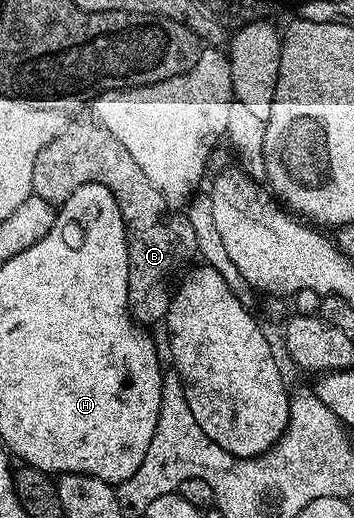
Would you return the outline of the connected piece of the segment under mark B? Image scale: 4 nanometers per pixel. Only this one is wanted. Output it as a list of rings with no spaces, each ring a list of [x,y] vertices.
[[[69,122],[64,131],[58,133],[58,137],[54,137],[54,141],[50,141],[50,145],[42,149],[42,153],[38,153],[38,161],[34,161],[32,193],[53,205],[59,205],[65,203],[70,193],[74,193],[74,189],[82,185],[97,181],[110,181],[112,192],[120,206],[128,238],[128,309],[132,312],[132,318],[141,325],[156,323],[159,319],[161,322],[167,316],[168,307],[172,304],[174,280],[185,268],[184,262],[196,251],[196,231],[192,228],[190,220],[183,219],[182,216],[172,212],[175,210],[165,201],[162,193],[158,193],[158,189],[154,189],[154,185],[146,181],[146,173],[138,169],[134,157],[130,157],[130,153],[126,153],[126,149],[118,145],[113,135],[99,123],[87,122]]]

